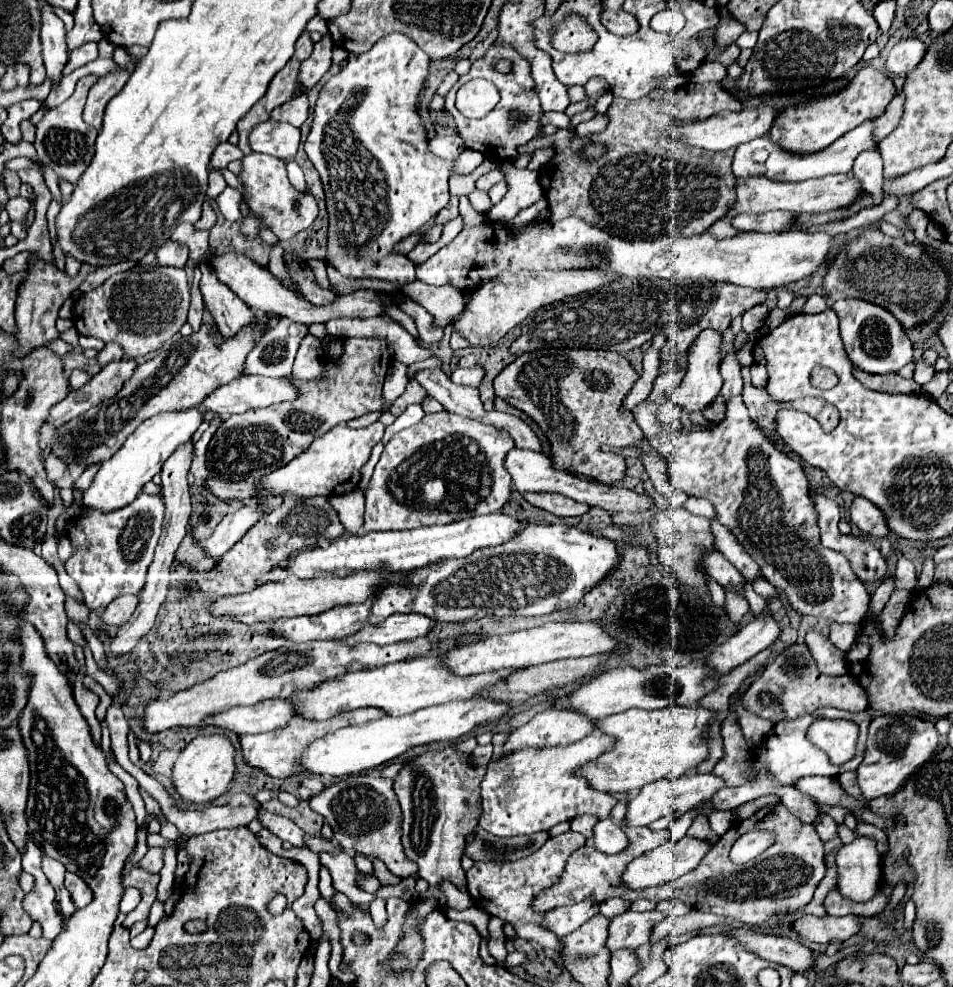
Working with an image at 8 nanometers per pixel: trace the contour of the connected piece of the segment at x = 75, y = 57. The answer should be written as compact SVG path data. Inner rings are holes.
M94 42L84 44L82 48L76 48L74 52L70 52L70 60L68 60L68 64L64 66L64 70L62 70L62 76L68 76L68 74L74 72L76 68L80 68L80 66L84 66L84 64L96 60L96 58L98 58L98 46L96 46Z

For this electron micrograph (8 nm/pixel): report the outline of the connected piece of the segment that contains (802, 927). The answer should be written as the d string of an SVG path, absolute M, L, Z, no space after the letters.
M804 916L794 922L794 928L810 942L844 942L858 932L858 916Z

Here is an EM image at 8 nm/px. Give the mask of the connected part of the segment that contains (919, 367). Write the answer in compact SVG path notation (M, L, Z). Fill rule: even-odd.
M924 358L916 360L916 370L914 370L914 380L916 380L916 384L924 386L924 384L932 378L932 374L934 374L934 366L932 366L932 364L928 364Z

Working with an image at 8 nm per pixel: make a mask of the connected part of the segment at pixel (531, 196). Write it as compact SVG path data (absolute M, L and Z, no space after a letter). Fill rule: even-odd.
M504 162L500 170L506 174L508 192L498 204L492 206L488 218L504 224L512 220L520 210L536 204L542 198L542 188L538 184L538 174L532 170L518 170L508 162Z

